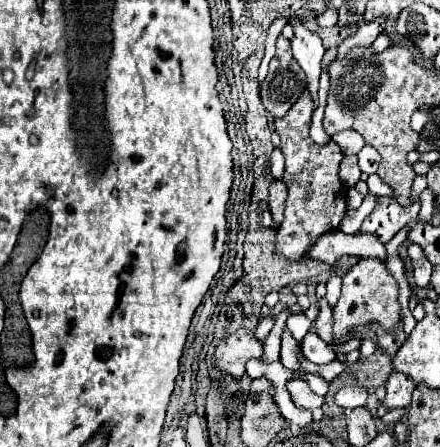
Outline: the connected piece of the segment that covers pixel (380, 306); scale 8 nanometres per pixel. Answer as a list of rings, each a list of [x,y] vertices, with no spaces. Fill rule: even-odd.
[[[368,257],[368,259],[358,259],[354,265],[350,265],[346,275],[342,277],[342,293],[336,307],[332,309],[332,315],[334,315],[334,325],[332,325],[334,339],[346,337],[372,323],[380,325],[388,333],[394,333],[402,323],[402,305],[398,301],[398,281],[388,271],[386,261]]]

